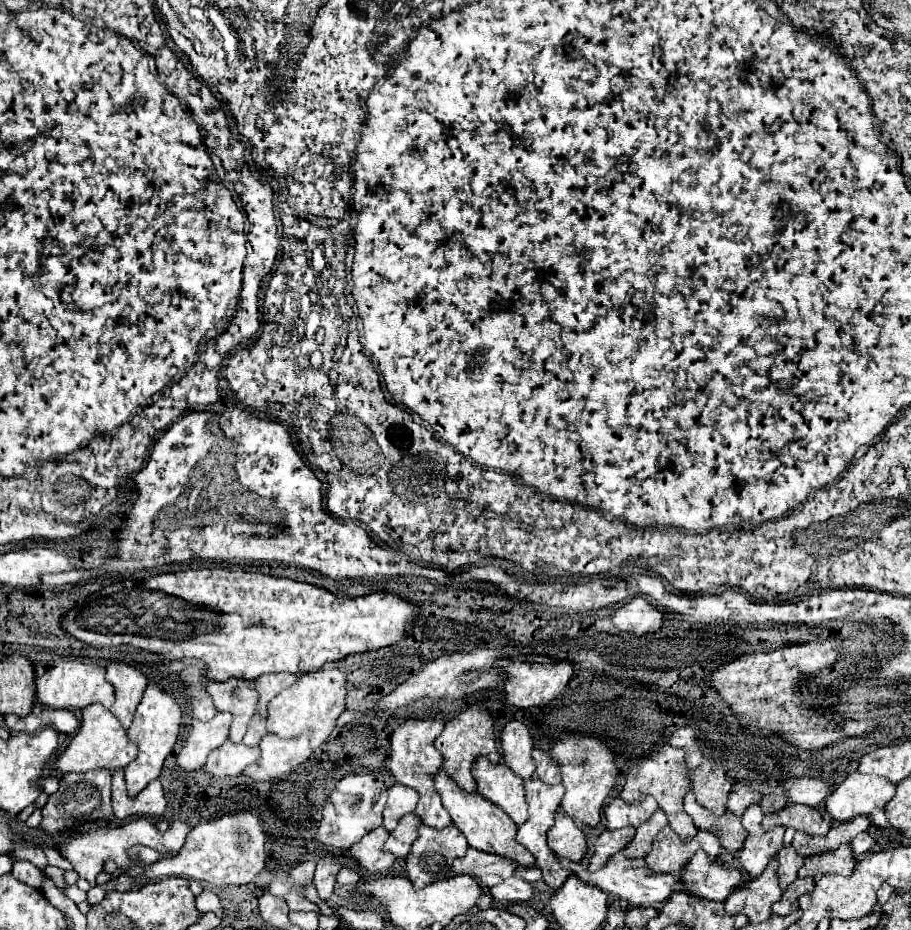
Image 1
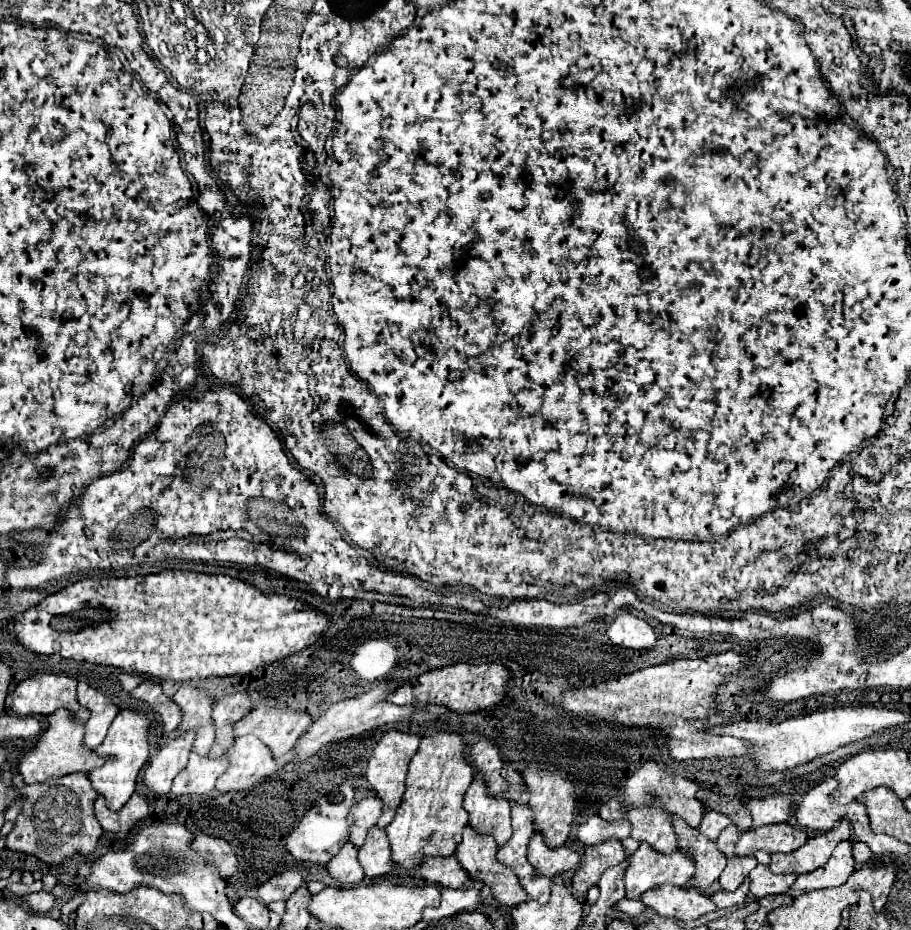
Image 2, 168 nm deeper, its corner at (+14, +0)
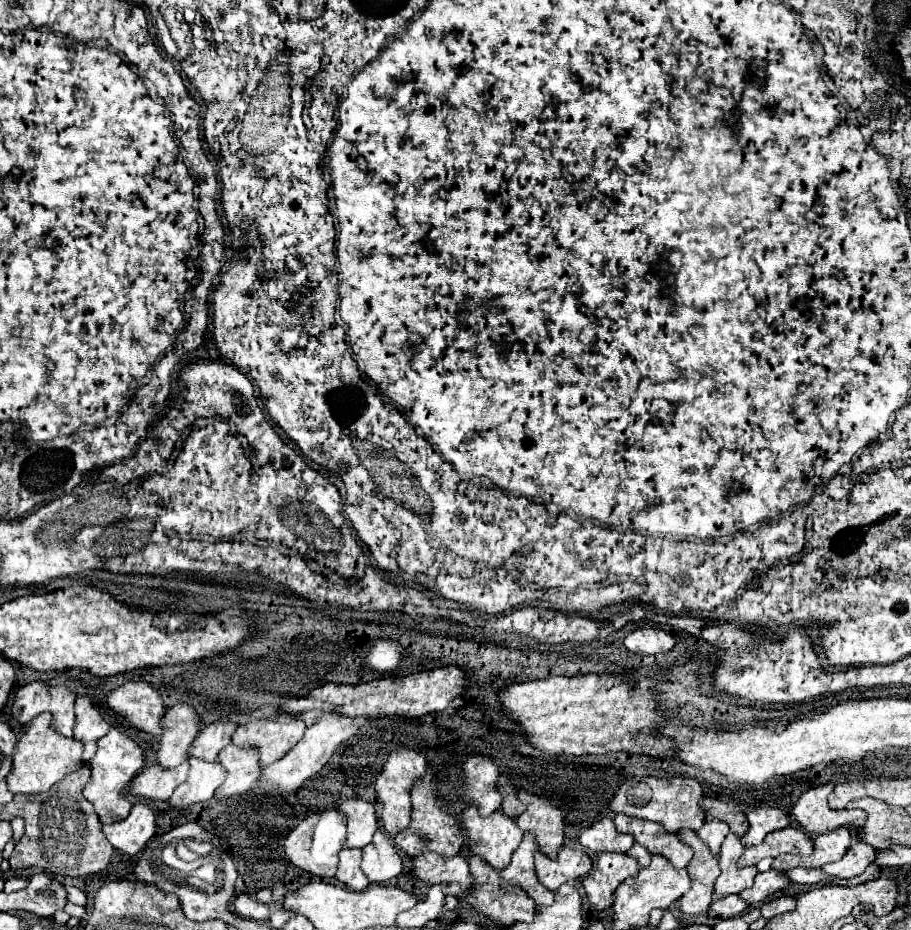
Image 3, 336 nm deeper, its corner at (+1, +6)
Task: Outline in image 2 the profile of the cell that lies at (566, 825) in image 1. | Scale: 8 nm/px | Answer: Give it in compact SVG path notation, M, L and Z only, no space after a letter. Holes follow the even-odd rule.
M534 834L528 844L528 862L532 868L548 878L556 878L568 870L574 870L580 866L580 856L570 850L568 846L560 848L548 848L544 846L544 838L540 834Z

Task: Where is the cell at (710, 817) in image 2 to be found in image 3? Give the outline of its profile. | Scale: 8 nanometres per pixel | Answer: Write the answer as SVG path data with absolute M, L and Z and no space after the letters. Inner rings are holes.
M713 818L707 820L703 824L703 828L697 832L697 836L707 842L707 846L711 848L711 852L719 852L721 842L725 840L727 834L729 834L729 824L721 822L721 820L713 820Z

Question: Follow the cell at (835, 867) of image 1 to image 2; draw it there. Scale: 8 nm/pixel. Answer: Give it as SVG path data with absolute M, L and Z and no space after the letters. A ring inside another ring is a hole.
M840 842L836 850L832 852L828 864L824 864L820 870L814 870L812 874L800 874L794 882L794 886L788 890L788 894L798 896L808 890L828 888L828 886L842 886L848 876L856 870L854 856L852 856L852 842Z

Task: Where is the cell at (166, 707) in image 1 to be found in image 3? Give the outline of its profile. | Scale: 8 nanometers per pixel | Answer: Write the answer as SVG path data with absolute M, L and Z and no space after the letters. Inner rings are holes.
M117 726L111 728L111 732L97 742L97 746L97 754L91 760L91 780L83 788L83 796L93 804L101 824L109 824L123 820L131 812L131 800L125 796L125 788L129 788L137 772L141 772L145 766L145 750L133 738L125 736Z

